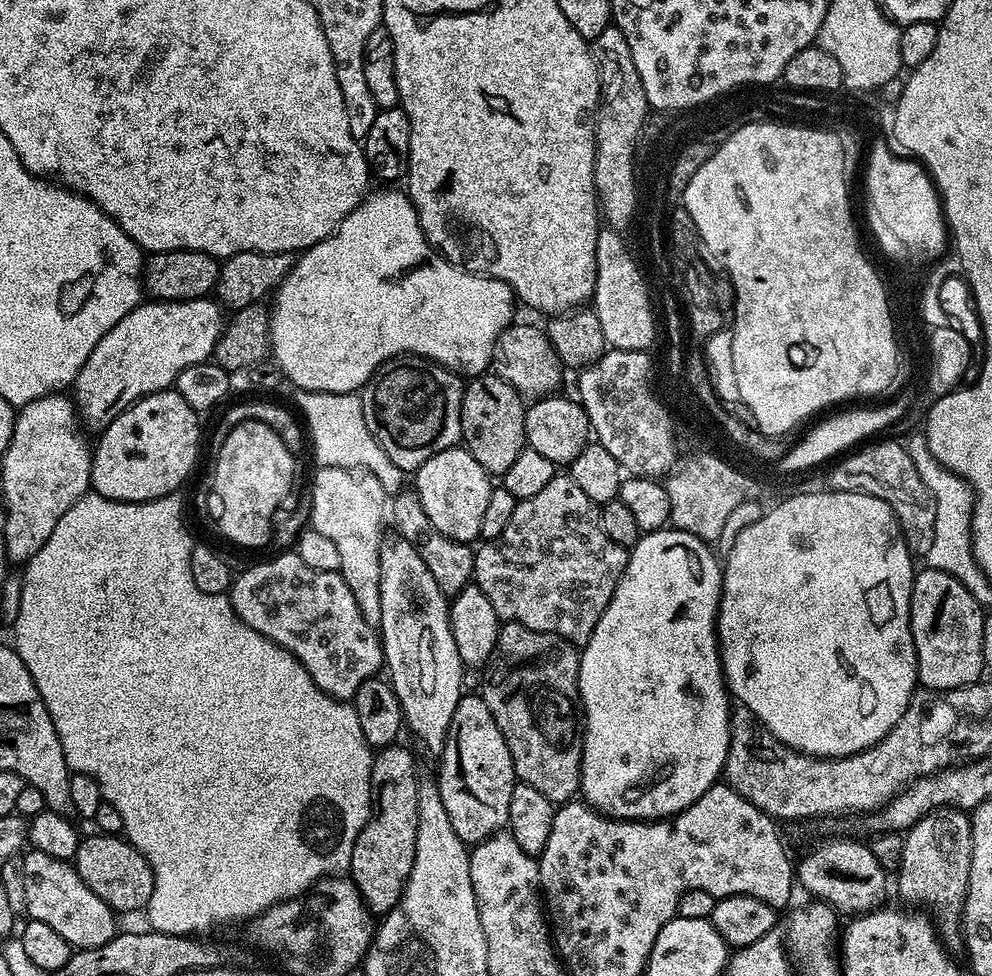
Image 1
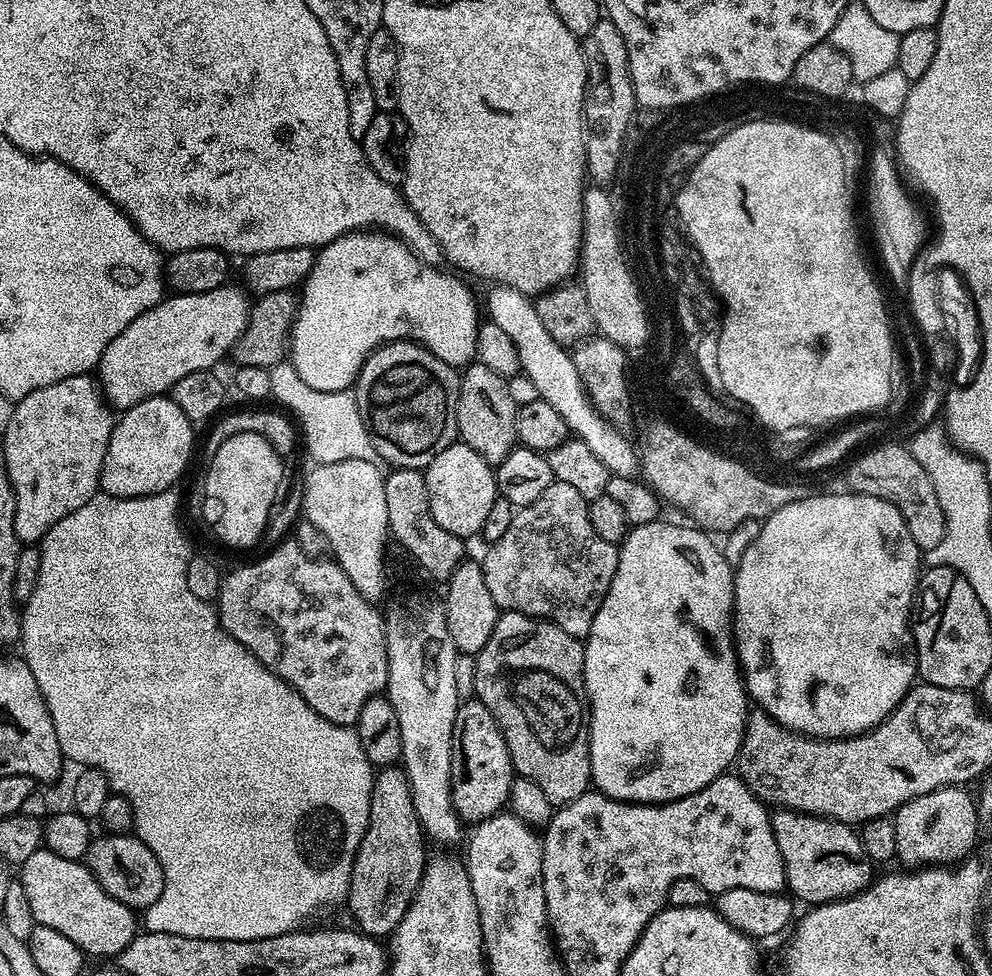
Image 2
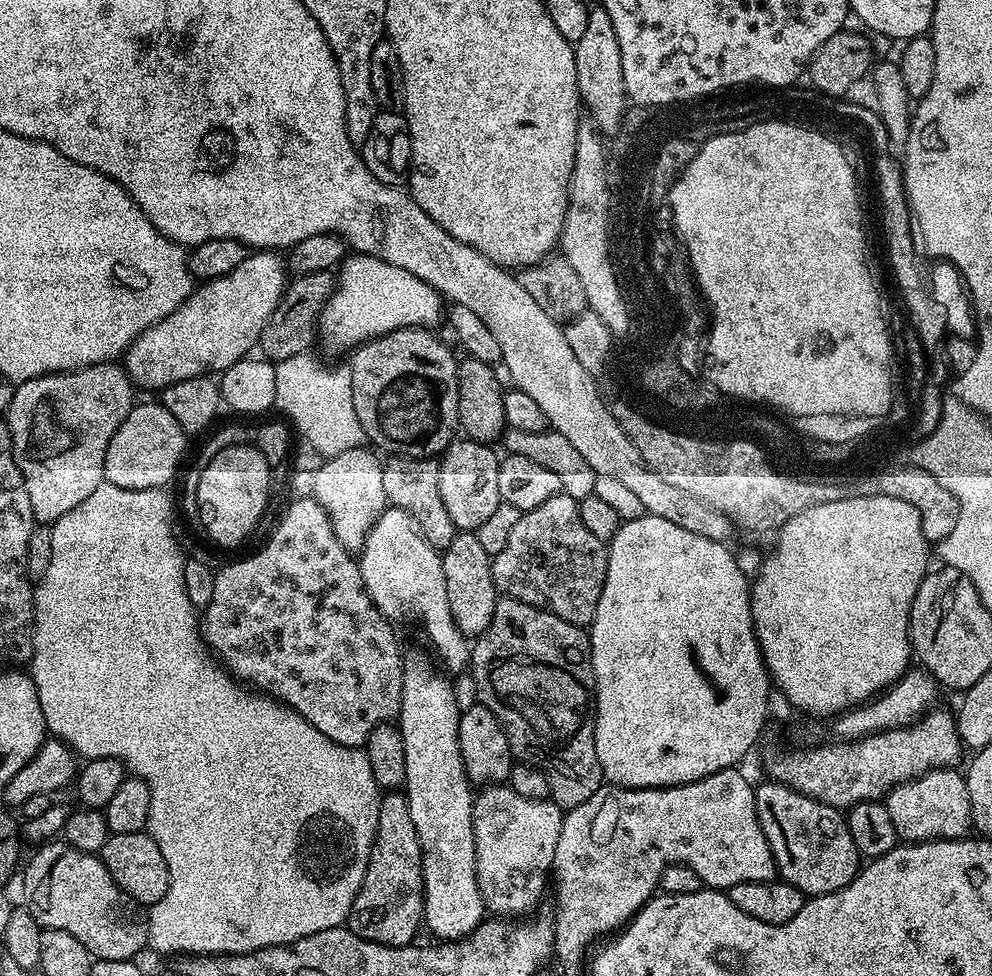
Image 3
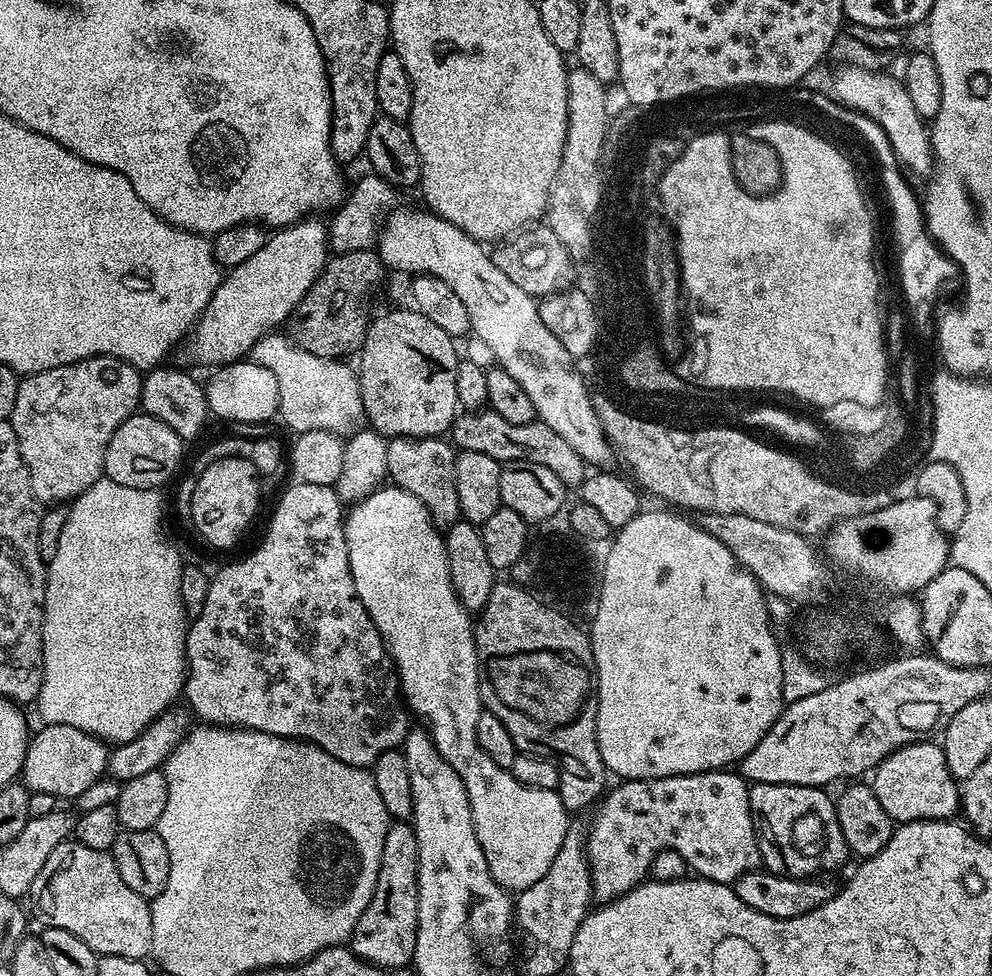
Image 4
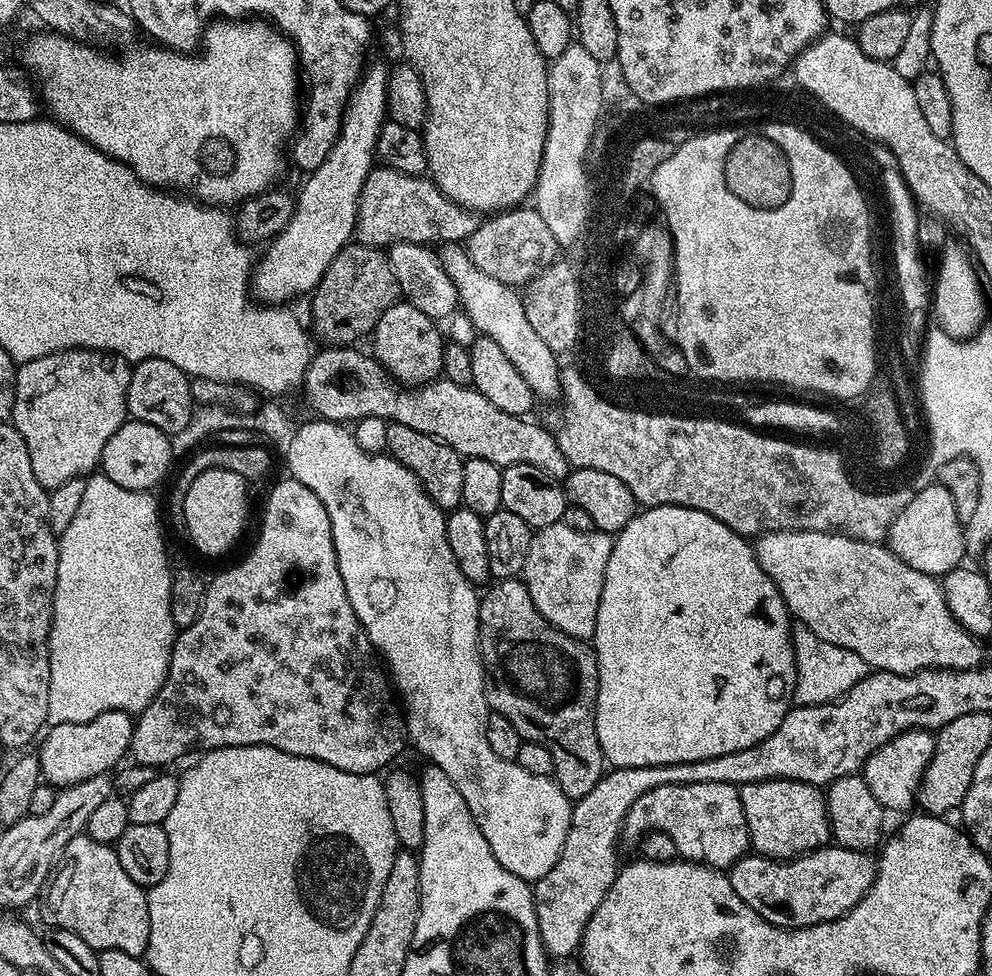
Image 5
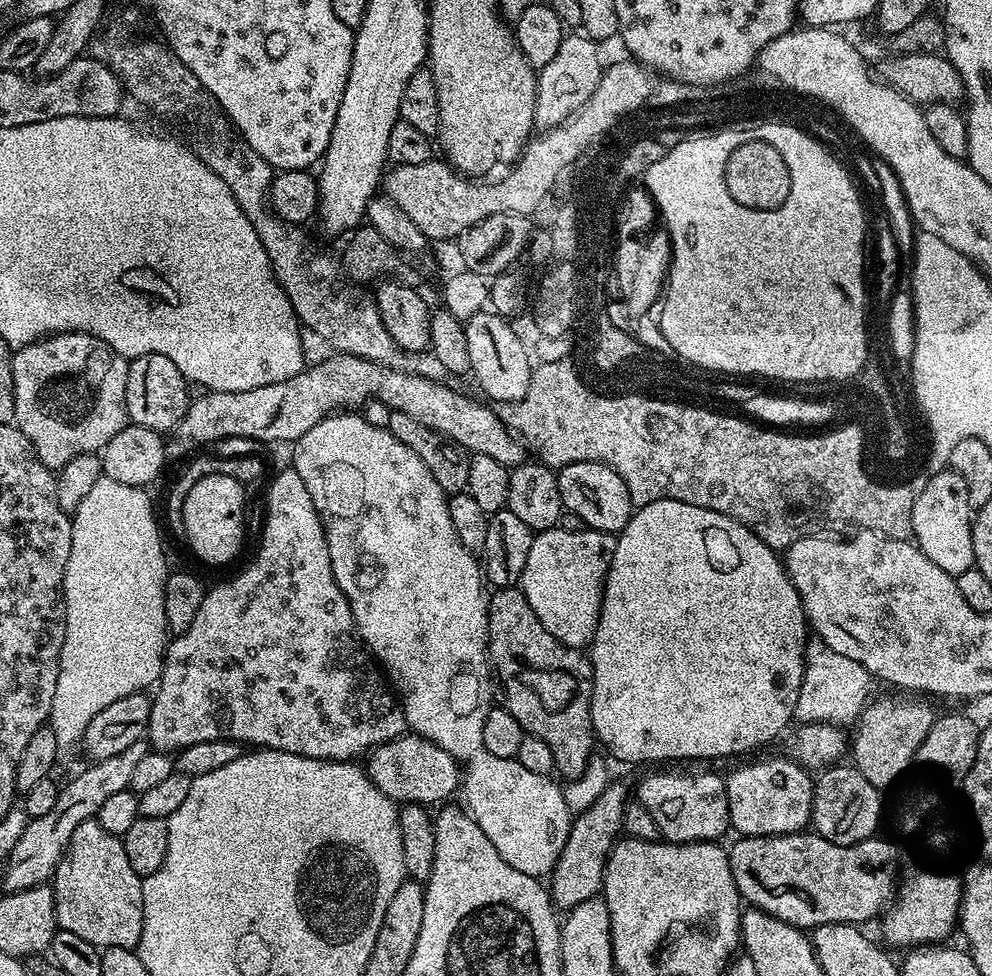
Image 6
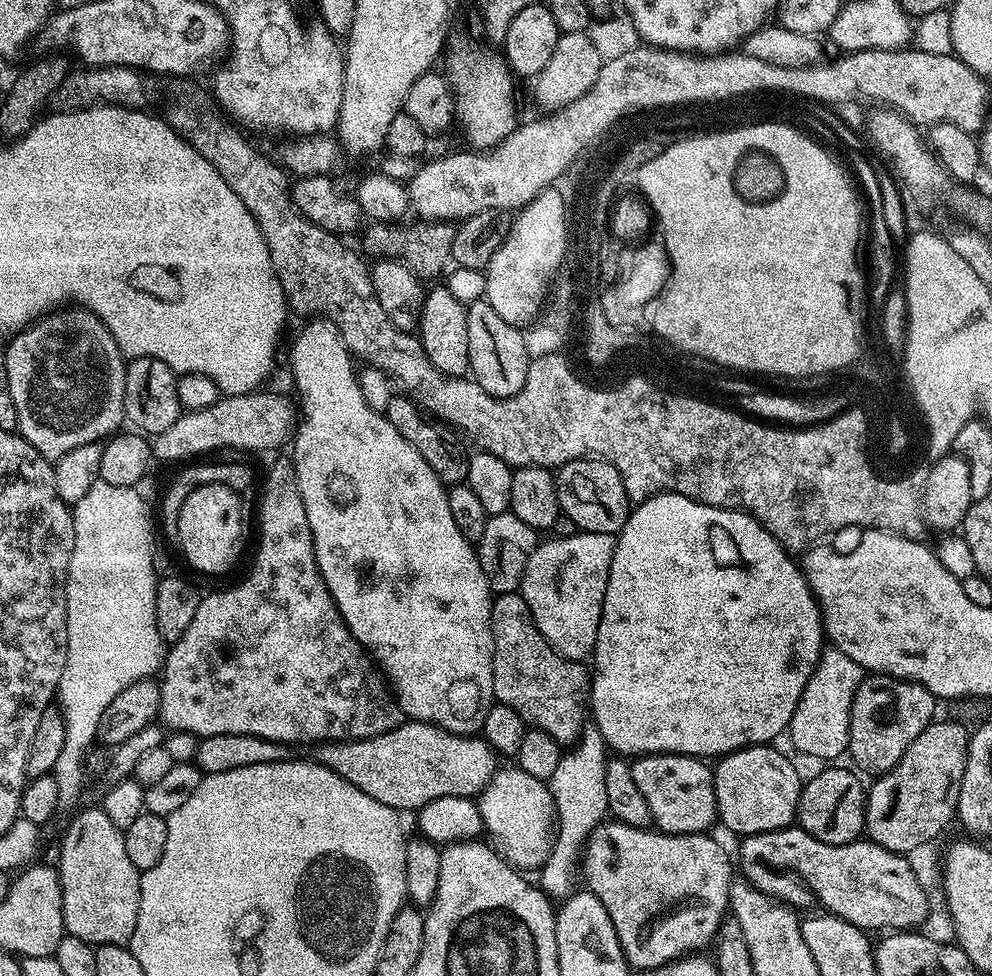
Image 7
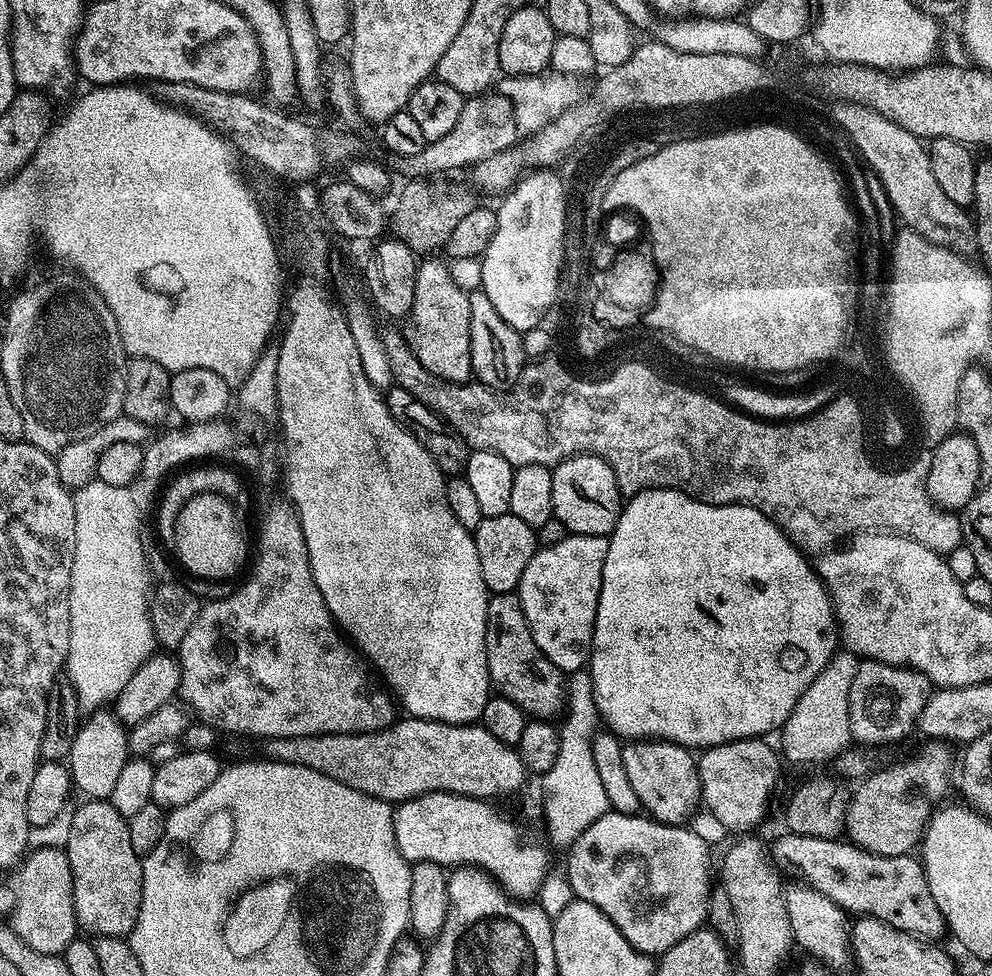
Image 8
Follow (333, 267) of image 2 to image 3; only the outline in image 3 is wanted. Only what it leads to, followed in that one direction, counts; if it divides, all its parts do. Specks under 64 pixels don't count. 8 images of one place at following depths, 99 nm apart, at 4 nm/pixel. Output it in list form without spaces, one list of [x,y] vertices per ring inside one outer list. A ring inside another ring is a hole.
[[[352,254],[339,265],[332,294],[320,315],[318,340],[321,345],[324,343],[324,348],[328,352],[347,353],[363,344],[365,340],[373,340],[376,336],[384,336],[387,332],[399,328],[435,329],[435,324],[439,320],[441,323],[445,312],[446,304],[440,293],[435,292],[426,282],[422,282],[422,278],[414,278],[410,270],[402,270],[402,266],[390,266],[390,262],[382,262],[373,256]]]

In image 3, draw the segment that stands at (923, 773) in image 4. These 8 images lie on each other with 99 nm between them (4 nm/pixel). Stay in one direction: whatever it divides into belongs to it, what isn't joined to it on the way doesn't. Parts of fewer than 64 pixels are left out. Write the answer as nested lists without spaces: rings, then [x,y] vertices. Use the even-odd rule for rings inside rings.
[[[935,768],[913,780],[889,790],[882,803],[890,810],[897,837],[904,842],[921,840],[958,840],[969,835],[972,828],[968,781],[959,771]]]

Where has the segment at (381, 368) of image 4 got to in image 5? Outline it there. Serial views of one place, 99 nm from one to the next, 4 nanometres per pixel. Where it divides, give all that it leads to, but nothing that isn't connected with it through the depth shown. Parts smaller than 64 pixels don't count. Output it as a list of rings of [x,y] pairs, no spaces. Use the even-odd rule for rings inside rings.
[[[397,302],[390,306],[390,310],[386,310],[386,314],[382,314],[382,318],[378,318],[376,323],[376,331],[370,337],[372,343],[371,351],[374,353],[380,365],[392,375],[393,380],[405,386],[419,386],[428,384],[431,380],[437,379],[444,370],[444,346],[445,337],[440,337],[437,321],[432,320],[426,314],[422,314],[422,310],[418,310],[414,305],[407,302]]]

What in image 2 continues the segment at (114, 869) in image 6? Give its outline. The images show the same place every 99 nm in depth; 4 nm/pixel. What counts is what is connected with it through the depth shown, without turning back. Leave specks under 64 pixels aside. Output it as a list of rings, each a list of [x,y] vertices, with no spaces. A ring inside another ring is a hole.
[[[41,846],[19,865],[18,879],[26,890],[36,923],[50,926],[50,930],[58,930],[58,934],[66,934],[66,938],[70,938],[70,942],[74,942],[74,946],[78,946],[89,957],[119,957],[120,952],[126,950],[126,946],[130,946],[138,934],[137,913],[118,902],[118,898],[110,898],[110,894],[102,890],[88,869],[87,863],[58,858],[58,854]]]

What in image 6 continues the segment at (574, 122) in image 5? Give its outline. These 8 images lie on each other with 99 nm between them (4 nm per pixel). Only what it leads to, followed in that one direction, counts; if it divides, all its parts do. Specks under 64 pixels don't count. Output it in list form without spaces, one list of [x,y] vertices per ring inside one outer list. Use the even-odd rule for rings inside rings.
[[[583,34],[565,35],[562,46],[558,46],[558,54],[554,54],[551,62],[546,62],[546,66],[539,69],[536,78],[537,121],[545,120],[545,125],[555,126],[571,119],[590,94],[594,94],[600,68],[597,41]]]

